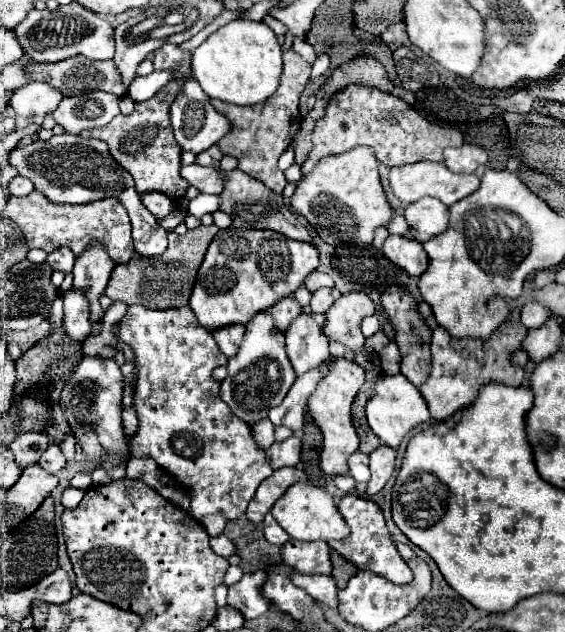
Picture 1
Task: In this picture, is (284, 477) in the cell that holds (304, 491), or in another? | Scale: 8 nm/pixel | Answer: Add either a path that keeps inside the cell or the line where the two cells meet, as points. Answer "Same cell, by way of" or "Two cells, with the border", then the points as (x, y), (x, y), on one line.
Two cells, with the border (270, 513), (273, 504), (285, 494), (289, 486), (299, 482), (299, 480), (305, 480)

